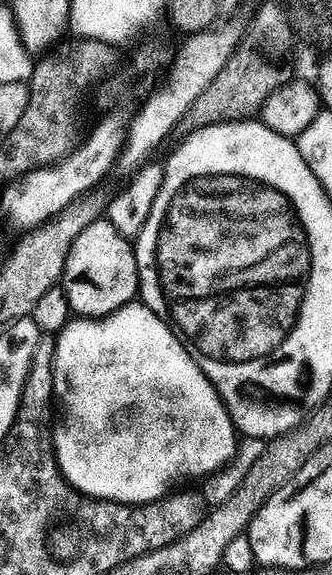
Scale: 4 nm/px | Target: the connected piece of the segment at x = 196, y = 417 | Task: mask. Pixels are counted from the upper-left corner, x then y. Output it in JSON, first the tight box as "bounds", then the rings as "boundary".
{"bounds":[54,301,238,505],"boundary":[[[133,301],[120,311],[107,315],[104,318],[77,318],[69,322],[63,331],[59,332],[56,343],[56,359],[54,358],[54,370],[56,373],[56,399],[64,406],[68,414],[68,424],[57,430],[54,435],[56,444],[56,462],[60,465],[60,471],[65,479],[76,488],[82,495],[89,499],[114,503],[117,505],[143,505],[146,503],[157,503],[175,492],[179,483],[187,479],[207,480],[217,472],[223,471],[237,458],[238,454],[238,432],[231,415],[220,397],[220,392],[213,387],[200,371],[200,367],[192,356],[188,354],[179,334],[167,322],[163,323],[161,316],[150,310],[145,305]]]}

